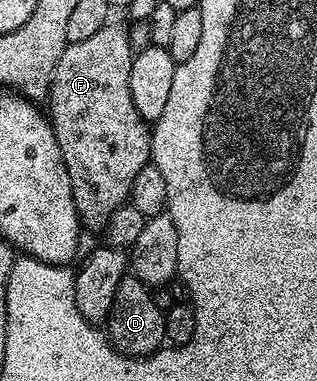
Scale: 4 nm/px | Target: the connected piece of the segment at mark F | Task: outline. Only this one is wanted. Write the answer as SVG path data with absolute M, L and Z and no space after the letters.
M108 22L101 30L97 30L97 34L92 34L89 38L85 38L85 42L68 44L53 70L51 91L49 93L49 105L51 104L49 119L51 128L55 131L57 146L61 146L61 154L65 158L65 170L69 170L69 178L73 186L73 202L77 206L79 219L84 229L102 229L106 225L107 219L130 201L133 178L137 178L137 174L141 174L141 170L151 160L151 128L148 121L143 120L141 114L137 114L137 106L133 106L133 94L129 94L129 70L131 69L132 55L129 38L127 37L127 28L124 25L115 24L115 22Z

